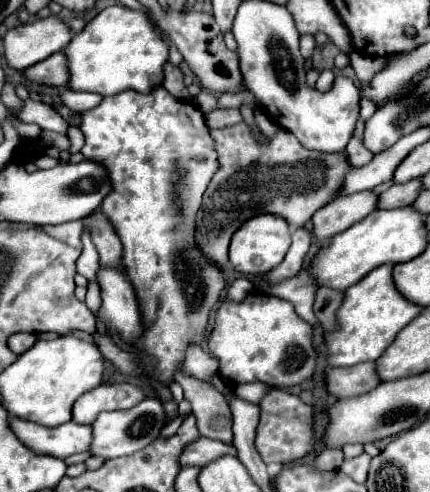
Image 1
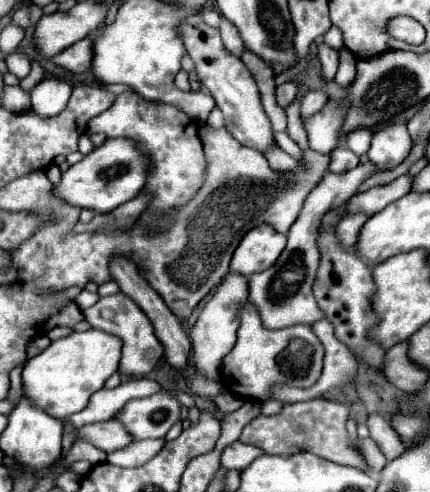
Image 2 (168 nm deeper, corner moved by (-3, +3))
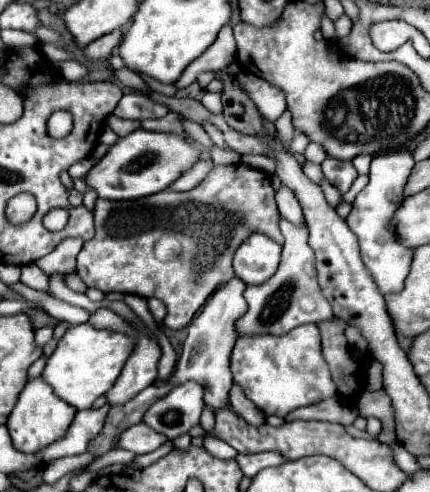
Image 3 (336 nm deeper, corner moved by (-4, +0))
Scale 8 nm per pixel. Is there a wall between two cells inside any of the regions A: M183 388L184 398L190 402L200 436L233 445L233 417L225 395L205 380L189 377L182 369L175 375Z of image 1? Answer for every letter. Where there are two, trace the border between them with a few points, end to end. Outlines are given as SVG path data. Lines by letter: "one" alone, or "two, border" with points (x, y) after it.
A: one

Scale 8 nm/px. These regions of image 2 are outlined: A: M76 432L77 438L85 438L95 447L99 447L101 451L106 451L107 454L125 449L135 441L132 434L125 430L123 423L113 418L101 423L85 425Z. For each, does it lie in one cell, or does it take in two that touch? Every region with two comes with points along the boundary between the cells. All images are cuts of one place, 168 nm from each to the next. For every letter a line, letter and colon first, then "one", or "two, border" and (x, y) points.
A: one

